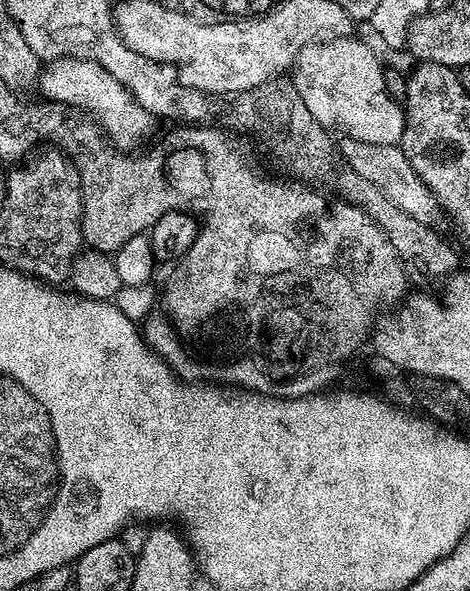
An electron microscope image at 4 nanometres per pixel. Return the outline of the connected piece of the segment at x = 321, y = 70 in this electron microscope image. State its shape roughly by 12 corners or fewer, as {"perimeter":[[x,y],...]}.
{"perimeter":[[302,48],[292,86],[320,127],[398,145],[406,113],[372,48]]}

